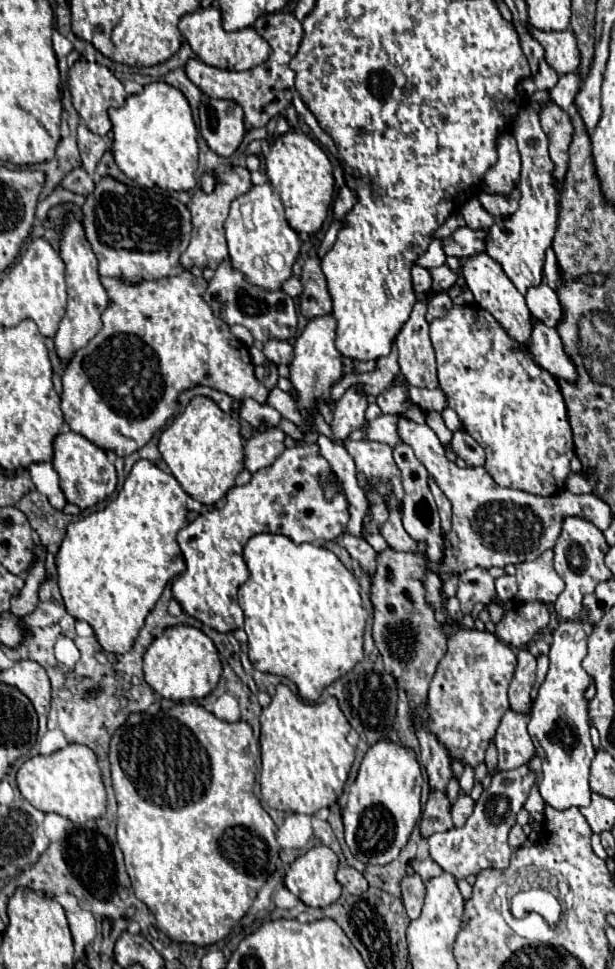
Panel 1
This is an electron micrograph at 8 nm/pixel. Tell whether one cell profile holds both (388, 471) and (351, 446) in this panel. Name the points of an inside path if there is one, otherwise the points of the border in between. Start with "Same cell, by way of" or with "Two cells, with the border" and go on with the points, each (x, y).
Same cell, by way of (378, 465)

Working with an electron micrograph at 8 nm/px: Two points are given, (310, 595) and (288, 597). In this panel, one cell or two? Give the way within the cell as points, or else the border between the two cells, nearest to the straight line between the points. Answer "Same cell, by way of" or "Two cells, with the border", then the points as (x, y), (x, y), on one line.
Same cell, by way of (304, 589), (298, 596)

